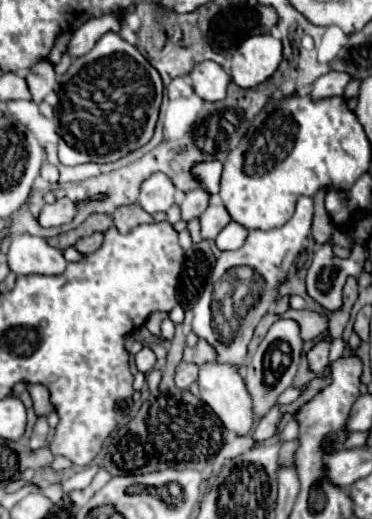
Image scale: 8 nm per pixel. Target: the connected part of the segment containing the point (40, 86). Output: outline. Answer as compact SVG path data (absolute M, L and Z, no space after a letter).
M40 60L28 74L26 78L28 82L28 88L30 88L30 94L32 94L32 100L36 104L40 104L44 100L46 94L50 94L54 90L54 66L48 62L48 60Z

